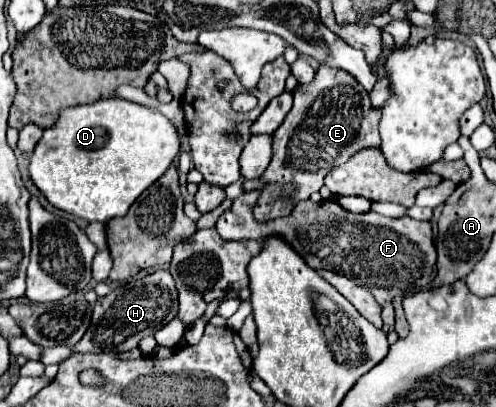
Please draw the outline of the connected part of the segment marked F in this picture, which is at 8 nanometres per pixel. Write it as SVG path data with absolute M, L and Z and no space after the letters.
M244 192L234 200L234 206L226 210L216 230L224 240L264 240L270 234L282 234L294 250L316 270L332 270L344 274L350 280L358 280L360 286L368 288L376 302L382 306L382 320L394 326L394 296L408 296L426 290L436 276L436 246L430 222L418 222L408 216L386 218L376 212L352 214L346 212L336 200L322 200L312 204L310 200L298 202L290 216L258 222L252 214L258 192Z

